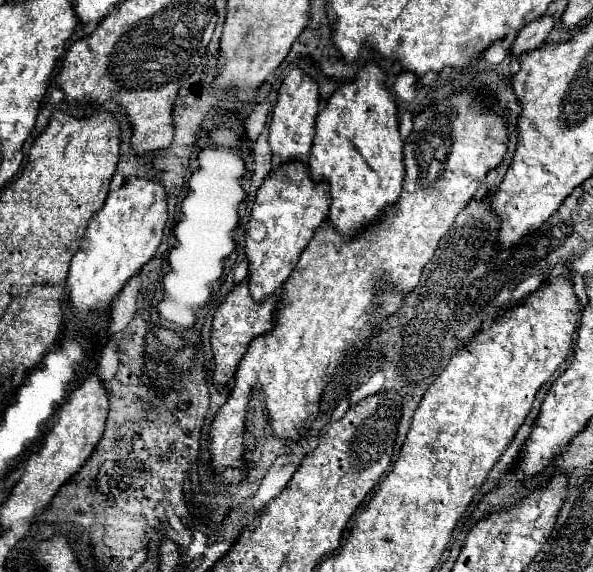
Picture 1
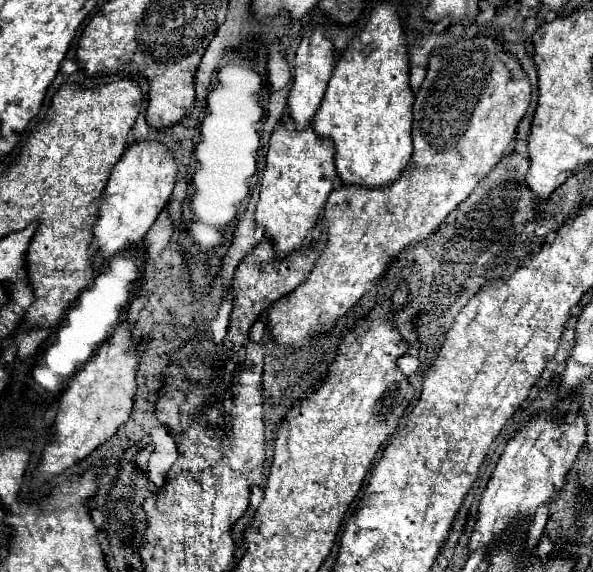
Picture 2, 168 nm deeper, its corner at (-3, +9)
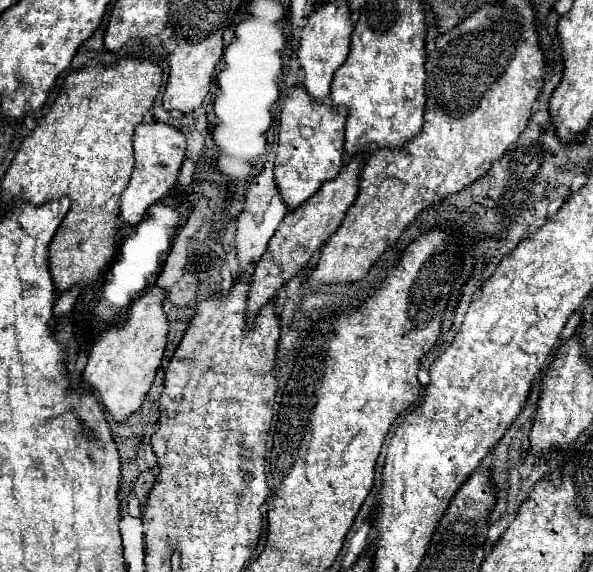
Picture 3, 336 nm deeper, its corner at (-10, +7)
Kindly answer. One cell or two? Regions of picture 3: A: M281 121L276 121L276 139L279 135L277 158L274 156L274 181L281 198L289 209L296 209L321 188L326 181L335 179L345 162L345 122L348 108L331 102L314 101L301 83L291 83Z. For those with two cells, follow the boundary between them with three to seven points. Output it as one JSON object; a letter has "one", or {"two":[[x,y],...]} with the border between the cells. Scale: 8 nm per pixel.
{"A":"one"}

